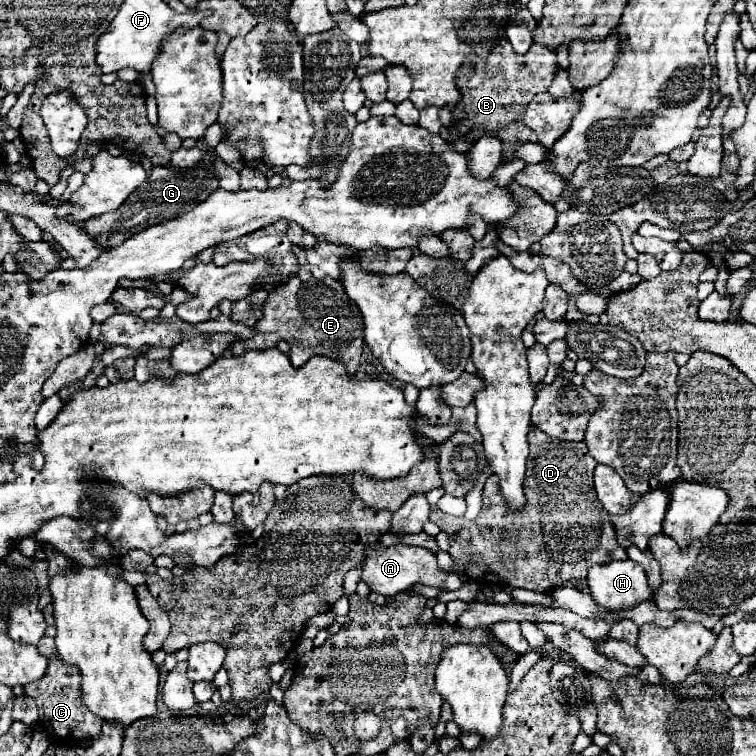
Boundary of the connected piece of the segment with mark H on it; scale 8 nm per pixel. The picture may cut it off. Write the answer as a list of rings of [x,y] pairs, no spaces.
[[[615,560],[589,568],[587,584],[595,602],[605,610],[633,608],[651,598],[643,568],[631,560]]]

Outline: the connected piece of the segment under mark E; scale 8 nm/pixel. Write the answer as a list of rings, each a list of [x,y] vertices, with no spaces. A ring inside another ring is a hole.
[[[291,276],[287,284],[275,286],[269,290],[269,296],[263,306],[263,318],[255,324],[257,332],[275,332],[281,340],[285,340],[291,350],[289,350],[289,360],[293,366],[303,366],[309,358],[313,356],[327,356],[337,362],[343,362],[347,368],[349,376],[355,376],[359,364],[361,364],[361,354],[363,354],[363,318],[359,318],[359,310],[355,302],[349,300],[345,294],[345,288],[339,280],[333,278],[323,278],[323,280],[301,280],[299,276]]]

